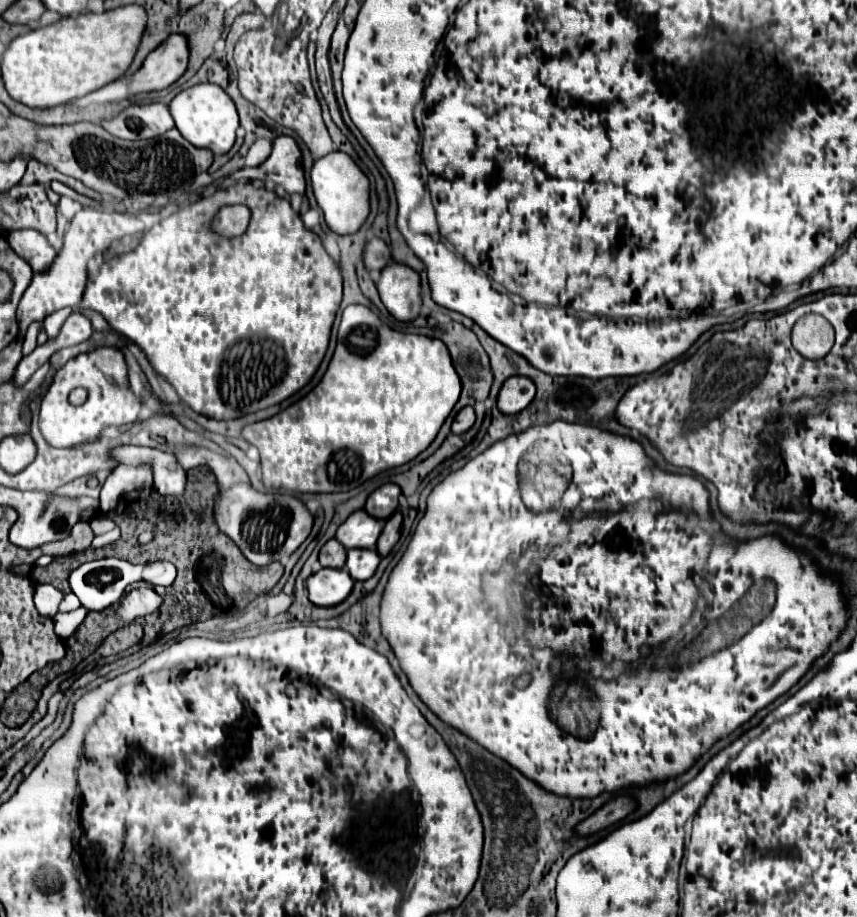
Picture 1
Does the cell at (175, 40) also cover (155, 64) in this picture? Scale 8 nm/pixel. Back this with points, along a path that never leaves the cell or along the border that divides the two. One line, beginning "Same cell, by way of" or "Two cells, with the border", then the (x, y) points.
Same cell, by way of (170, 54)

